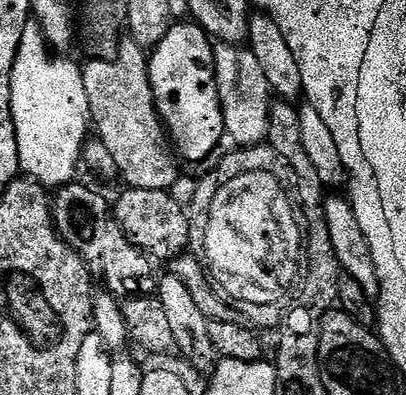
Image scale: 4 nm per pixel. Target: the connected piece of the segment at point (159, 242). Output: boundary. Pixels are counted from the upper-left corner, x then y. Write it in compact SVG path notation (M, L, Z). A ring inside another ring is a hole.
M127 188L120 194L119 201L114 201L113 204L115 220L121 226L123 233L155 262L175 260L189 248L188 209L184 205L182 208L174 198L176 199L170 191Z

